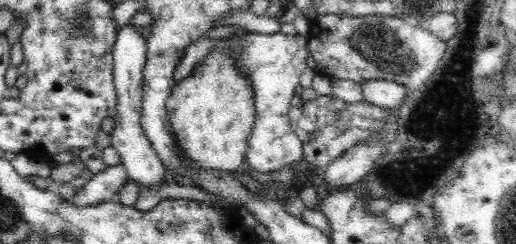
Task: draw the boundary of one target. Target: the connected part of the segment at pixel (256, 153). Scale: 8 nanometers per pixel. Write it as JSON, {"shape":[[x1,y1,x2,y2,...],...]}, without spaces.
{"shape":[[249,33,239,38,204,38,188,47,186,57,176,67,173,79,178,85,192,78,200,63,210,57,213,51,227,57,233,63,236,72,248,82,254,100,255,120,248,136,244,165,240,171,245,174,250,185,255,185,261,180,259,176,267,178,286,164,303,161,303,143,292,129,289,111,292,109,290,99,294,97,294,89,299,86,300,78,307,67,307,41,306,37,283,33]]}

